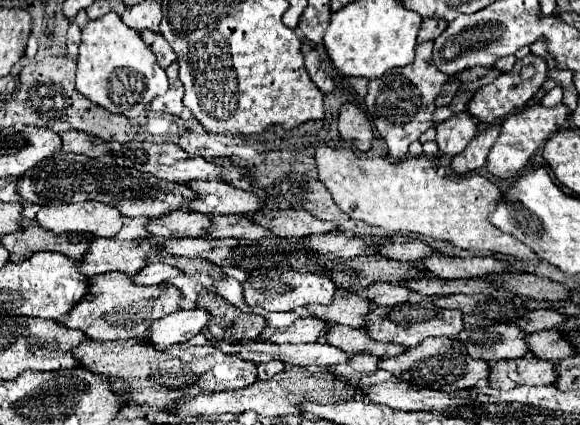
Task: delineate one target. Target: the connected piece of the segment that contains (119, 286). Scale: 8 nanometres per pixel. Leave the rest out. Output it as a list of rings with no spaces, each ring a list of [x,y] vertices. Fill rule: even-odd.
[[[104,273],[90,279],[88,295],[68,313],[64,325],[80,329],[90,339],[100,341],[140,339],[152,321],[180,309],[182,299],[182,291],[174,285],[136,285],[128,273]]]

